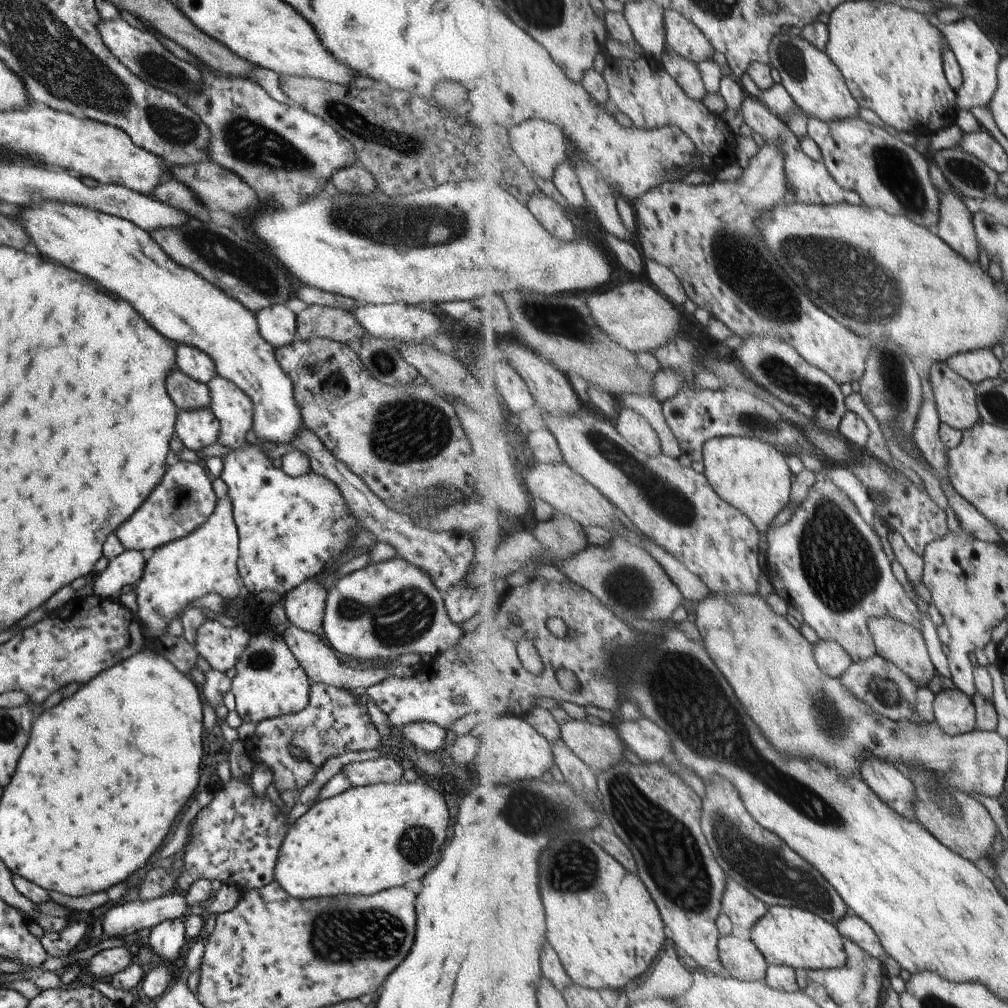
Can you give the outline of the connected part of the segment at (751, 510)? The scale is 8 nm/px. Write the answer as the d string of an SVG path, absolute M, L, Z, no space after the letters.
M734 436L712 438L704 444L703 465L703 473L715 492L746 514L757 526L759 535L767 532L777 514L792 502L795 477L787 457L762 440Z

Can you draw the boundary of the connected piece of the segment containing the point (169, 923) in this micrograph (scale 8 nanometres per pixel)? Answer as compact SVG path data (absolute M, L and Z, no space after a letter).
M167 919L150 928L148 946L160 959L163 966L171 968L181 946L185 944L184 924L179 919Z

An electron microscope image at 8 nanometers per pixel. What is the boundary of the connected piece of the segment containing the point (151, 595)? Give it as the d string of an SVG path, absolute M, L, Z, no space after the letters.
M227 497L216 499L213 512L209 518L193 532L180 539L168 542L154 549L149 560L144 562L143 572L135 586L137 611L136 616L146 627L149 643L155 647L158 637L167 634L167 624L173 618L179 618L185 606L204 594L213 592L226 601L244 595L244 584L236 569L238 557L238 534L232 517L232 506Z

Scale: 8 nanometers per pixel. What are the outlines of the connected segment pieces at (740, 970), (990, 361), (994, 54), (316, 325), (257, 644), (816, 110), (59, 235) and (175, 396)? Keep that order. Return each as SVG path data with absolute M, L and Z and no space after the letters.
M721 935L718 947L727 974L742 981L765 982L770 964L748 935Z
M983 349L961 353L951 357L947 363L963 378L977 386L983 381L992 381L1001 376L1002 356L998 350Z
M965 17L949 24L941 24L939 28L946 36L962 70L963 84L956 91L959 108L969 111L975 106L987 107L998 89L998 66L1002 59L999 50L973 18Z
M308 305L296 314L297 341L321 337L352 345L365 335L357 319L349 311L337 307Z
M255 628L241 656L234 664L235 674L230 679L234 696L234 711L242 722L253 722L293 714L303 710L308 703L310 678L302 669L295 655L287 648L280 635L269 629Z
M787 28L775 35L770 44L771 66L778 71L781 82L798 106L809 117L833 122L843 119L859 118L861 106L848 87L846 76L839 70L834 60L813 43L801 36L800 30Z
M43 200L23 205L13 219L18 220L19 224L23 222L25 234L43 256L91 278L97 284L103 284L103 288L111 294L119 294L121 300L135 306L143 320L147 320L147 324L153 324L153 328L165 338L205 352L213 361L217 376L235 384L251 399L252 429L258 442L268 447L290 444L290 438L297 429L305 427L298 405L294 403L292 382L278 365L274 357L274 348L259 334L254 314L235 300L231 300L229 296L225 296L209 282L205 282L203 278L195 276L195 272L191 272L189 268L181 268L179 264L169 260L169 256L165 256L165 252L147 236L147 232L129 224L127 220L95 212L85 206L59 201Z
M179 370L167 376L167 394L179 411L210 410L210 396L205 383L197 382Z

